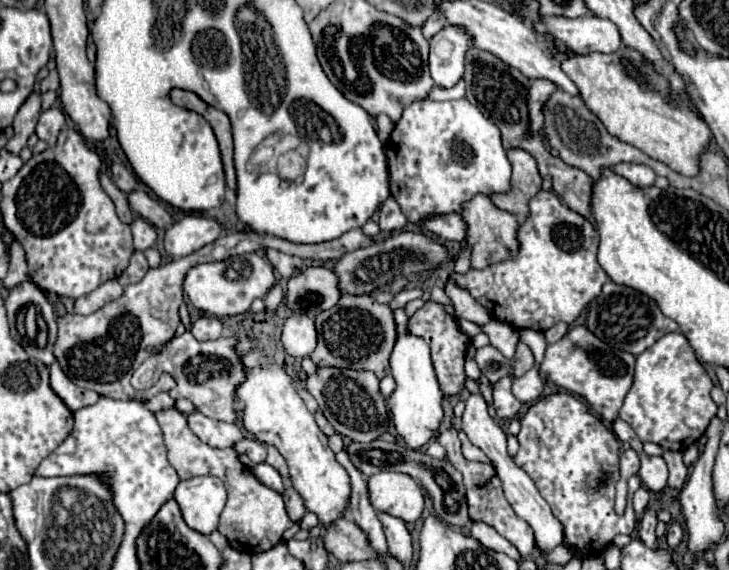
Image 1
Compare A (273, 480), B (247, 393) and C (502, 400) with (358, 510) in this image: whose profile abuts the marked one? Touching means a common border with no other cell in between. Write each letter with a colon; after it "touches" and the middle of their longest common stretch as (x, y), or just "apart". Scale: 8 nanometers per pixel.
A: apart
B: touches (349, 479)
C: apart

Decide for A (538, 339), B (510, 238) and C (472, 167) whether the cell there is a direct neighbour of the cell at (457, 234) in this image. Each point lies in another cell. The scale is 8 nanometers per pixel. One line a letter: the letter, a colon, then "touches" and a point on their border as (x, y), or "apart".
A: apart
B: touches (466, 226)
C: touches (440, 215)

